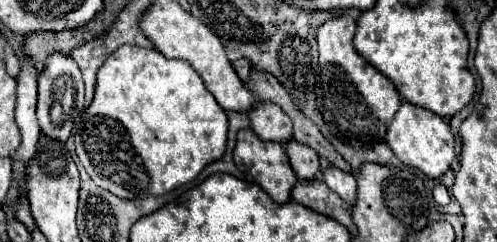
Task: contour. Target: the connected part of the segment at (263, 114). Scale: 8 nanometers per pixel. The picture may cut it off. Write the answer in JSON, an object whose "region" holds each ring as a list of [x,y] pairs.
{"region":[[[269,102],[255,104],[253,110],[249,112],[249,120],[251,120],[253,132],[265,142],[285,144],[293,140],[293,122],[275,104],[269,104]]]}

